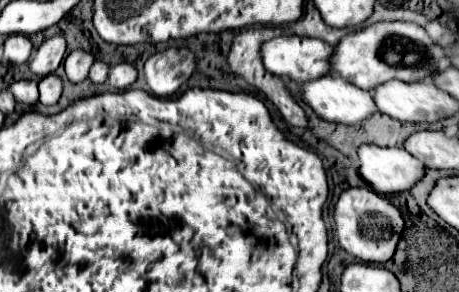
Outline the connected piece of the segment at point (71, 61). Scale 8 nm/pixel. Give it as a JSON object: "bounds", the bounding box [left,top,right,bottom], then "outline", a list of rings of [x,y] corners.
{"bounds":[65,50,95,82],"outline":[[[73,50],[69,52],[69,56],[65,58],[65,74],[71,82],[83,82],[89,76],[89,68],[95,62],[93,54],[85,52],[85,50]]]}

